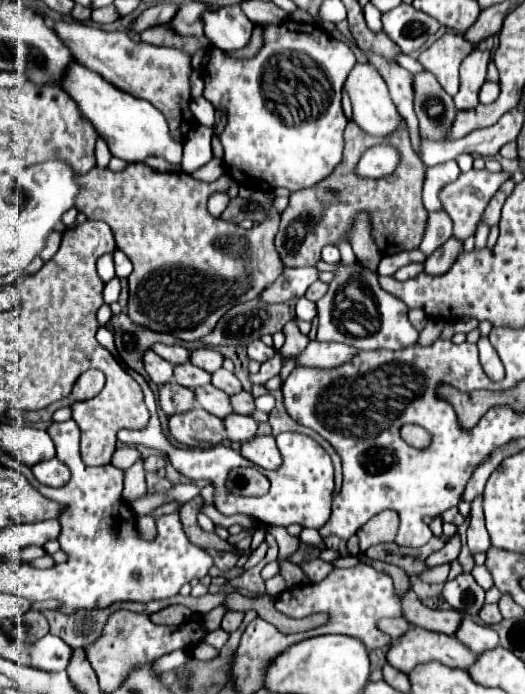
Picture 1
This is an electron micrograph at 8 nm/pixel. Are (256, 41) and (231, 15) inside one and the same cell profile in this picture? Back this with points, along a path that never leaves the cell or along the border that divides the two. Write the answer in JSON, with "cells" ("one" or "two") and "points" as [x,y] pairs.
{"cells":"two","points":[[228,53],[232,51],[237,51],[238,49],[243,49],[244,47],[248,46],[248,44],[251,41],[255,25]]}

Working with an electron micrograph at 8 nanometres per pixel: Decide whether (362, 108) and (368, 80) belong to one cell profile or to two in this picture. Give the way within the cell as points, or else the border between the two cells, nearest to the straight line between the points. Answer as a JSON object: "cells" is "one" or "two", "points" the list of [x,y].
{"cells":"one","points":[[368,94]]}

